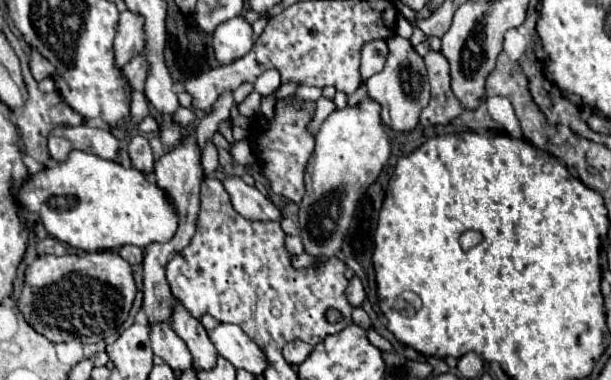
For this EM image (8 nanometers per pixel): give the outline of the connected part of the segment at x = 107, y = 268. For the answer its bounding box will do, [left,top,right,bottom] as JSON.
[19,251,137,343]

